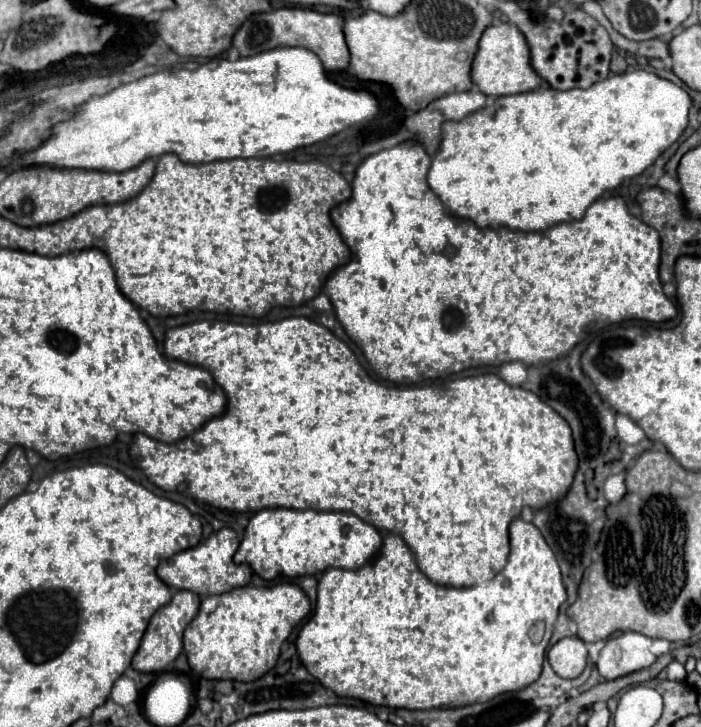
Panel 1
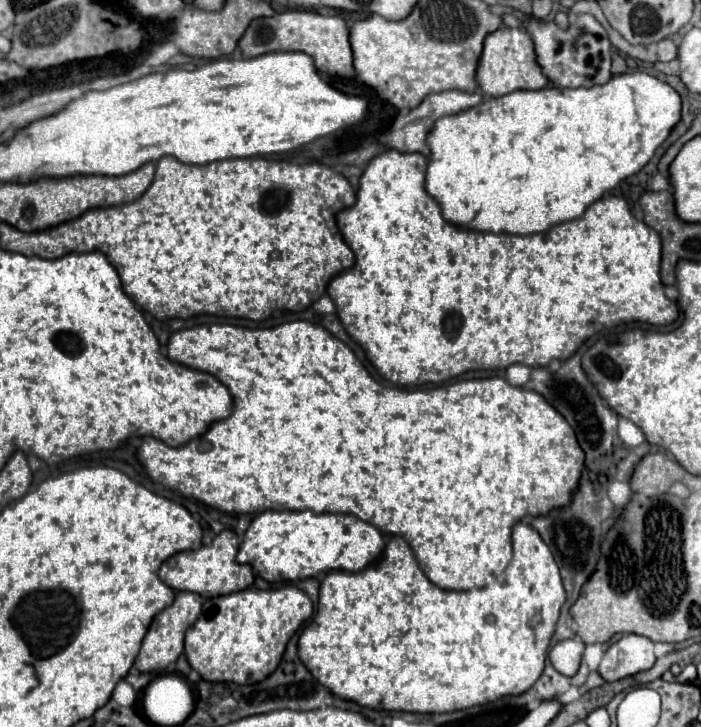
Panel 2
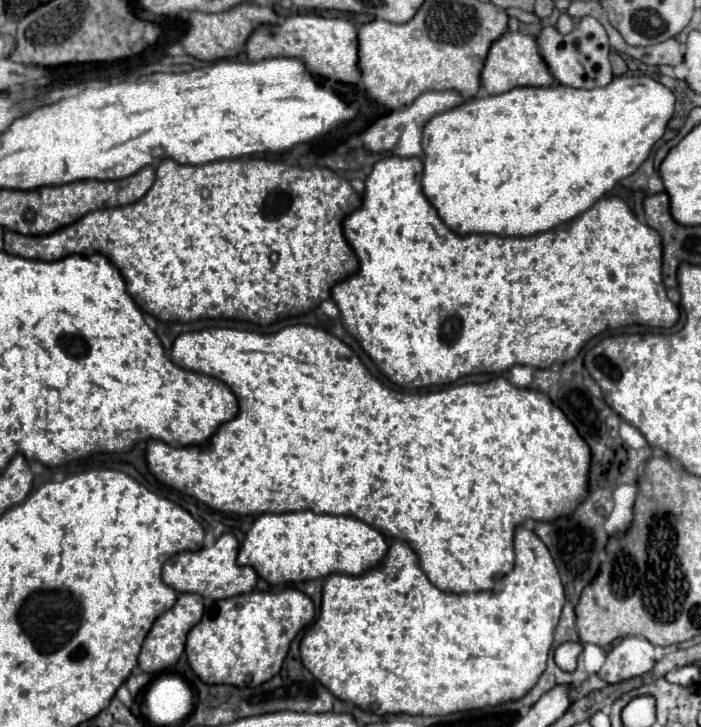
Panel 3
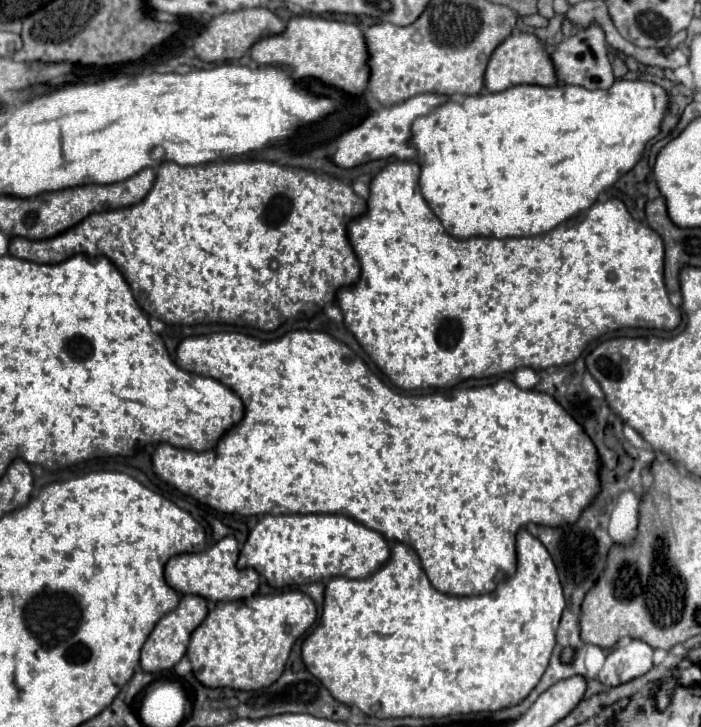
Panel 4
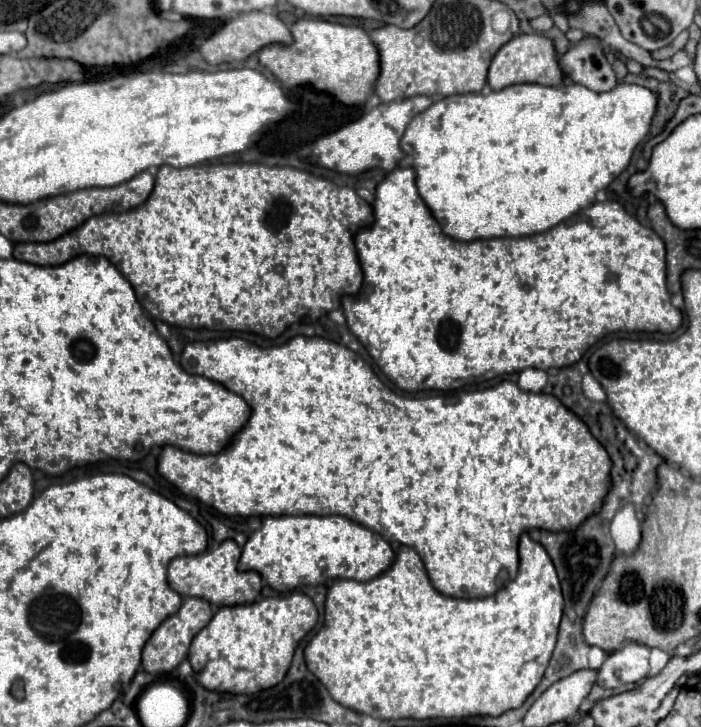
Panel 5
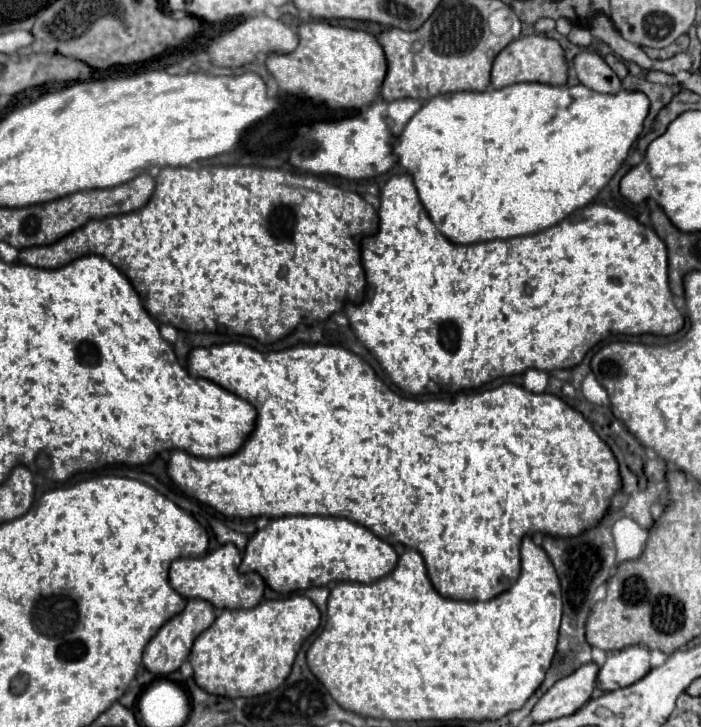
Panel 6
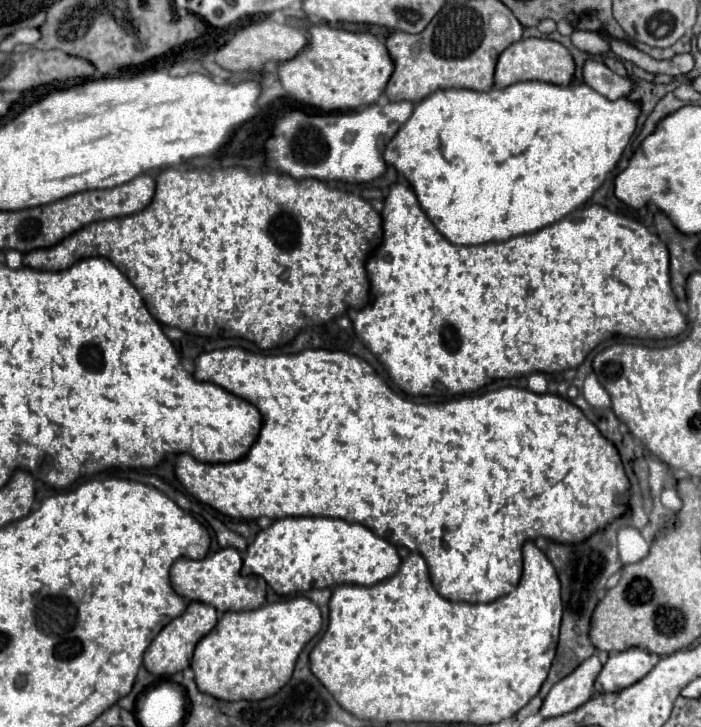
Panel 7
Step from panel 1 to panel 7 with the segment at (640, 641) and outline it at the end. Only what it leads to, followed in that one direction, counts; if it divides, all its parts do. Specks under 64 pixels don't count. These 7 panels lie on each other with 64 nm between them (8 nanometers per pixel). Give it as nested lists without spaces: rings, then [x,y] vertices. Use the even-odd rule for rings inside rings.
[[[628,648],[624,652],[612,652],[602,672],[596,678],[596,690],[600,694],[620,692],[638,680],[642,680],[652,670],[650,654],[642,648]]]

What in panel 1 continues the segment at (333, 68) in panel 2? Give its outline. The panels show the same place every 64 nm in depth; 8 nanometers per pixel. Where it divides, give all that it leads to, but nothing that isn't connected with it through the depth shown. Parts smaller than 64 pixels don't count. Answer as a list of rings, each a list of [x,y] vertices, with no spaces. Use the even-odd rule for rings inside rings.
[[[280,8],[274,12],[254,14],[234,34],[232,44],[238,48],[240,56],[254,56],[282,46],[302,46],[308,48],[310,52],[316,52],[316,56],[320,56],[320,62],[324,64],[326,72],[344,72],[350,66],[350,52],[344,40],[342,18],[336,14],[318,14],[316,10],[308,10],[308,8],[304,10]]]

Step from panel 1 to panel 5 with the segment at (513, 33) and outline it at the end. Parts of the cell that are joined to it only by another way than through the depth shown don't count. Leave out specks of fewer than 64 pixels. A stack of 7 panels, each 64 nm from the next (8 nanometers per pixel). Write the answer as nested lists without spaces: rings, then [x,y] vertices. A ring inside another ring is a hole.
[[[516,34],[508,44],[504,44],[494,56],[488,70],[488,86],[492,90],[500,90],[512,84],[536,82],[544,86],[560,86],[564,80],[564,70],[558,62],[558,54],[554,42],[540,34]]]

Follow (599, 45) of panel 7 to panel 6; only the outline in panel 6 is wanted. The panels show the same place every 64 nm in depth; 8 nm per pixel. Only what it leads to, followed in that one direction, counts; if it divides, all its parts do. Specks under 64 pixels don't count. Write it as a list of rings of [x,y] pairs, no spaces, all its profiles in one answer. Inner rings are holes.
[[[572,28],[572,32],[568,34],[570,42],[576,44],[576,46],[582,46],[582,48],[588,48],[588,46],[594,46],[594,36],[590,34],[590,30],[586,28]]]

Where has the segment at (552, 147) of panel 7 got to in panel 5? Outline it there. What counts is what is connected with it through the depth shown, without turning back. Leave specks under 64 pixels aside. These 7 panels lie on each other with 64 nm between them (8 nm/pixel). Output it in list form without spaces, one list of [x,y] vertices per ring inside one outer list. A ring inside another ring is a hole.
[[[514,84],[498,92],[488,94],[456,94],[436,100],[430,108],[416,114],[412,122],[408,124],[400,148],[404,154],[412,158],[412,168],[416,170],[416,186],[424,200],[424,204],[430,208],[432,216],[440,224],[442,232],[454,240],[460,242],[472,242],[472,240],[486,240],[486,238],[504,238],[504,236],[532,236],[540,234],[562,220],[570,218],[578,210],[590,206],[596,198],[598,190],[604,190],[630,162],[634,148],[638,142],[648,134],[650,120],[656,110],[656,94],[650,92],[644,86],[638,84],[618,84],[610,92],[592,92],[582,84],[570,84],[570,86],[542,86],[542,84]]]

